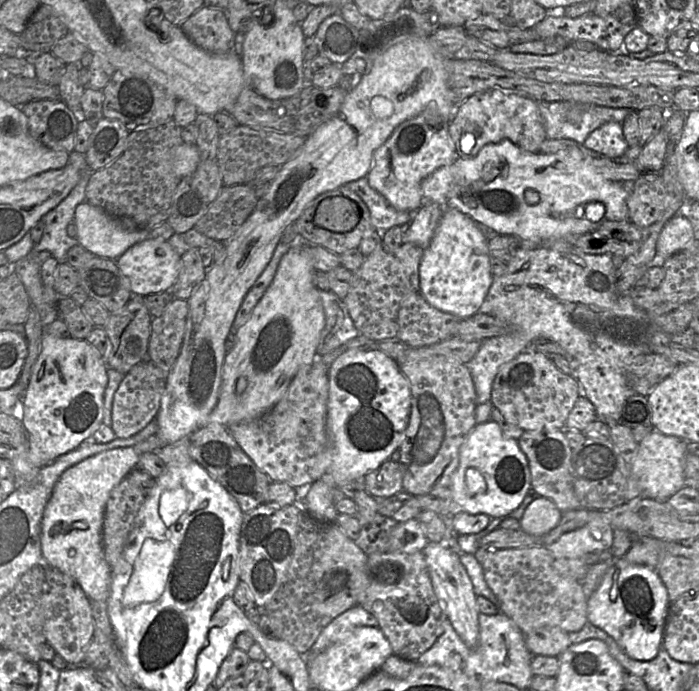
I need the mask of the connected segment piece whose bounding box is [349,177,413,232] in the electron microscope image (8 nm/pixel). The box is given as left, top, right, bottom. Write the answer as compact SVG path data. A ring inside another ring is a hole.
M367 177L349 182L349 187L367 205L372 225L377 231L385 232L394 226L406 224L413 218L413 213L400 211L391 206L381 194L369 185Z

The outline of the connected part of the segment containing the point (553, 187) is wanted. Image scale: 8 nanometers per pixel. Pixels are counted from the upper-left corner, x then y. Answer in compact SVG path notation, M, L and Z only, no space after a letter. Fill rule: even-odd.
M504 139L485 145L471 159L457 157L451 164L437 169L423 181L421 189L424 203L434 202L443 209L458 209L488 230L491 235L510 235L531 243L548 243L594 232L607 221L627 220L628 198L633 183L605 178L585 161L578 150L532 153ZM591 202L600 202L605 207L605 214L600 221L590 221L583 215L583 206Z

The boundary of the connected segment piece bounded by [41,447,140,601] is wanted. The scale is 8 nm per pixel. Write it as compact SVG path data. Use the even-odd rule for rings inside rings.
M133 447L107 450L90 456L65 470L56 482L41 521L41 550L45 564L74 578L90 600L107 601L111 572L105 560L102 529L104 512L111 491L138 466L139 454Z

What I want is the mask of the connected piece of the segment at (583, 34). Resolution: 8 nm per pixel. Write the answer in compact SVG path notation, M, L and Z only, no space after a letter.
M565 8L547 9L548 16L534 27L534 32L538 39L517 43L510 47L511 52L549 56L566 48L566 43L570 43L571 41L590 41L594 43L598 49L613 53L624 45L626 35L637 26L635 24L623 24L612 14L599 17L594 13L589 13L578 18L569 18L564 16L564 9Z

